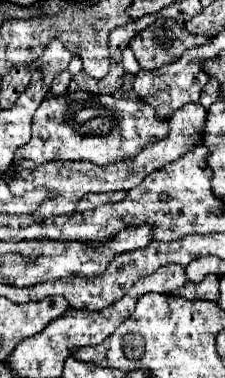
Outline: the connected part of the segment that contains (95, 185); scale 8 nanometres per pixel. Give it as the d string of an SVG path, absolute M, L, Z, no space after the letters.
M188 102L186 106L182 106L182 110L176 110L168 118L168 122L170 122L170 134L166 138L148 144L146 148L142 148L140 154L136 154L134 158L128 158L124 162L116 162L116 164L110 164L110 166L96 166L92 162L54 160L54 162L42 164L40 168L32 170L36 186L48 186L48 190L56 192L54 200L42 202L42 206L36 210L36 214L34 214L36 222L40 222L44 218L50 218L50 216L58 216L58 214L72 214L78 200L88 192L130 190L130 188L138 186L142 182L142 178L148 176L152 170L158 170L158 168L174 162L174 160L182 158L188 150L202 144L200 130L202 130L202 126L206 122L206 108L200 102Z

